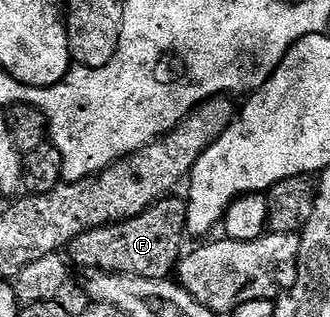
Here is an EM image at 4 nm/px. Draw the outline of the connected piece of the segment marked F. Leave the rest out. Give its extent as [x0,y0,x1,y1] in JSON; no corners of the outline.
[70,198,187,279]

